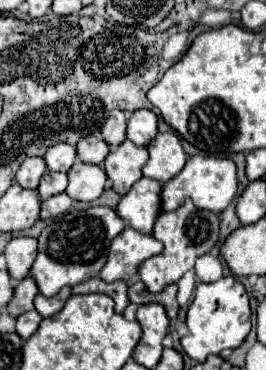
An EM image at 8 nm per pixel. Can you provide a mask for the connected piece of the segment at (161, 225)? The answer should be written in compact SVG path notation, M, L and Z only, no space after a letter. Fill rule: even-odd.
M186 200L180 208L176 208L172 212L162 212L158 216L156 224L154 224L152 234L164 244L164 250L158 258L148 258L140 266L140 278L144 280L148 290L150 292L160 292L168 284L178 282L184 276L184 272L192 270L196 258L210 252L212 246L218 242L218 232L220 232L218 224L220 224L220 220L218 220L216 214L196 208L190 200Z

